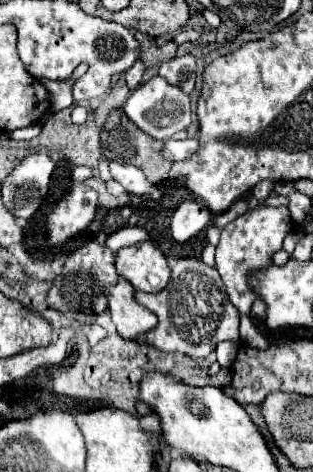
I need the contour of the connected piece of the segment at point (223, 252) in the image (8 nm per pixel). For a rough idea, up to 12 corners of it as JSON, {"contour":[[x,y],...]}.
{"contour":[[259,206],[221,230],[215,268],[251,314],[249,278],[297,228],[287,206]]}

